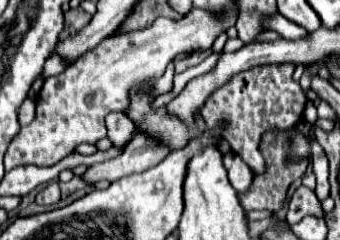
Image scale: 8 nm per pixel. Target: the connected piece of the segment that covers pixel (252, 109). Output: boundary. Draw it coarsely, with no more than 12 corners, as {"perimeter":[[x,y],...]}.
{"perimeter":[[292,63],[236,73],[202,107],[208,127],[262,175],[266,129],[290,129],[296,125],[306,95]]}

